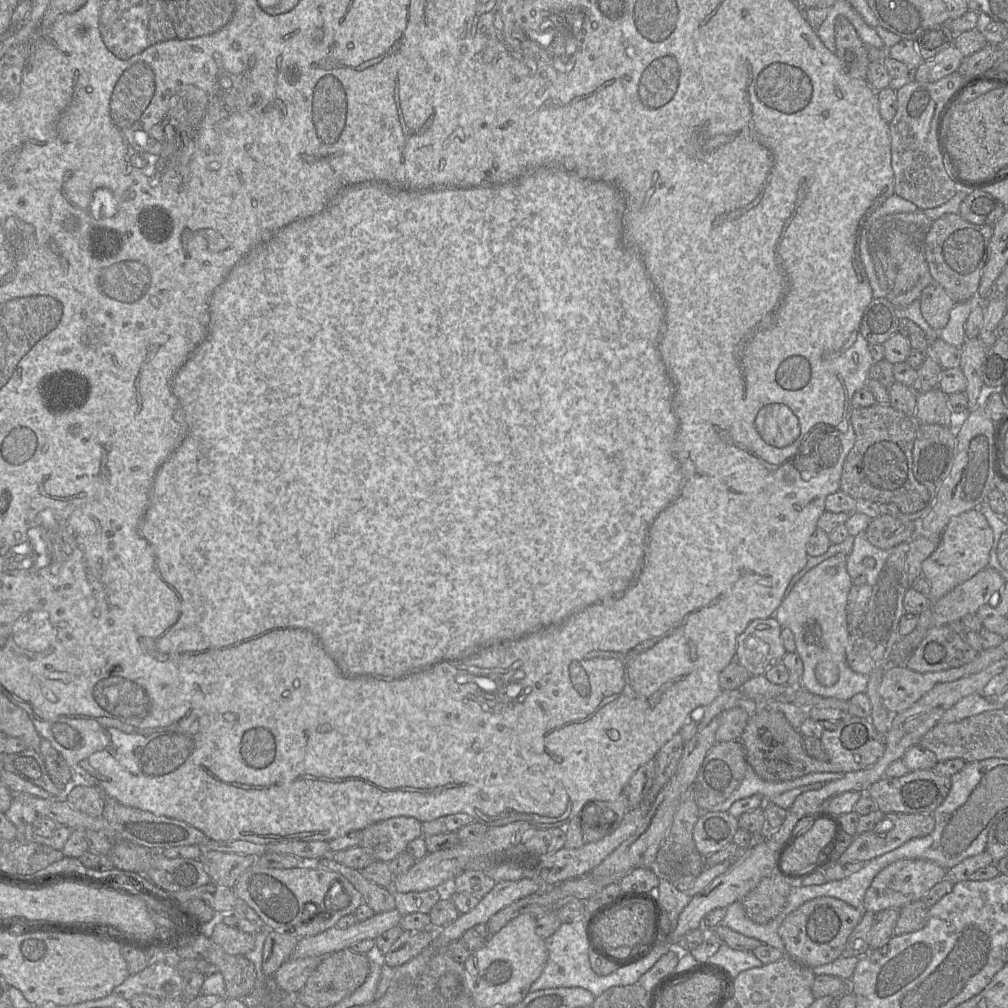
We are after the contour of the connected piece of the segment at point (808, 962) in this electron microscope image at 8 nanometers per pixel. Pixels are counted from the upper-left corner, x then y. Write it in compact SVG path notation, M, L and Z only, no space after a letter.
M829 896L805 902L790 913L778 928L786 956L810 968L833 962L841 957L848 937L862 919L862 913L862 910Z

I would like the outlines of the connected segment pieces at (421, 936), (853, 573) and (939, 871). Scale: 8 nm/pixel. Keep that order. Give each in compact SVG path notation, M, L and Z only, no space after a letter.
M404 931L380 959L385 966L398 968L419 955L433 941L436 931Z
M865 533L858 534L854 537L854 545L847 556L846 568L849 576L853 580L863 574L866 576L867 584L874 586L889 553L873 546Z
M901 859L883 868L866 890L863 911L878 913L885 909L901 909L920 900L934 885L945 879L947 870L929 860Z

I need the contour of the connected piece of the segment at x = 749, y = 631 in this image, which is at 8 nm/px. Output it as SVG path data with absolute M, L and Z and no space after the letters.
M772 616L751 621L738 636L735 661L758 676L782 663L785 654L781 626Z

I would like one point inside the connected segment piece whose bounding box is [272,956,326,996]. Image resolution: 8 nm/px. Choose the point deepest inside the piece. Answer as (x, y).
(291, 977)

